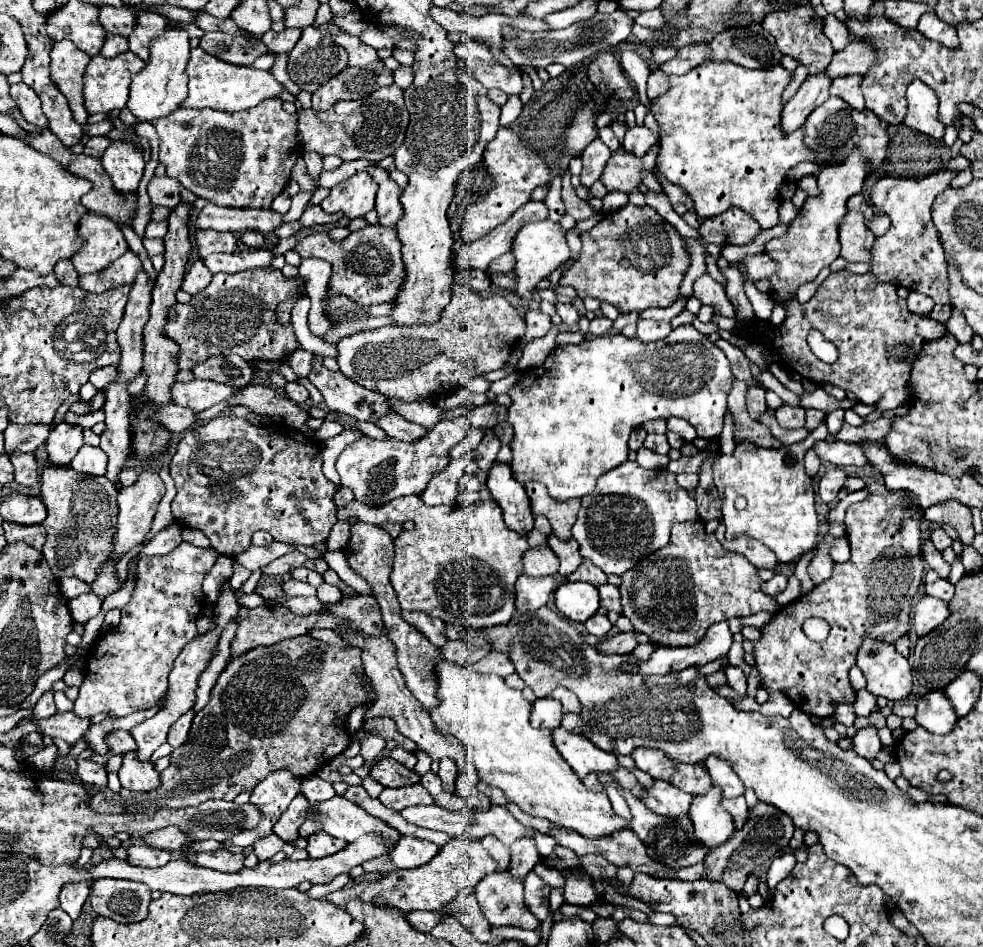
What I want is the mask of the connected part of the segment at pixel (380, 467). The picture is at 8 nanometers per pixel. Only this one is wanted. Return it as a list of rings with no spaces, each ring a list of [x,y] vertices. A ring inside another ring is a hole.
[[[458,406],[444,412],[442,422],[438,422],[434,428],[430,428],[430,432],[424,438],[420,438],[412,444],[410,442],[404,444],[394,438],[372,440],[368,436],[362,436],[360,440],[348,444],[336,460],[336,470],[340,474],[342,486],[352,488],[354,498],[364,504],[370,504],[370,506],[384,504],[398,496],[422,494],[422,490],[428,486],[432,476],[436,476],[450,464],[448,452],[470,430],[467,414],[468,410],[465,406]]]

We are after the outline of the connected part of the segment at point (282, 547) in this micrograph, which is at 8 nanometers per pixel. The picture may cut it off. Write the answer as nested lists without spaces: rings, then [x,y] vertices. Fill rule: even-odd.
[[[272,542],[270,546],[264,546],[264,548],[258,548],[258,546],[252,546],[248,548],[246,552],[238,554],[238,562],[242,566],[246,566],[248,570],[258,570],[266,564],[270,564],[272,560],[276,560],[278,556],[286,554],[286,552],[292,552],[296,550],[296,546],[290,546],[290,544],[282,544],[282,542]]]

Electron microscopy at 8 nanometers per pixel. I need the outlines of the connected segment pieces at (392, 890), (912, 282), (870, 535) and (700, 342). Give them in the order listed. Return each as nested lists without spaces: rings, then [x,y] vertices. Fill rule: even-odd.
[[[462,836],[462,838],[452,838],[450,842],[440,846],[438,856],[434,856],[434,860],[430,860],[424,866],[418,866],[414,870],[394,870],[378,882],[362,882],[356,886],[346,886],[338,892],[328,894],[326,900],[344,908],[350,898],[358,896],[358,898],[368,900],[368,902],[374,900],[376,904],[382,904],[382,906],[390,904],[390,906],[402,910],[404,914],[408,914],[412,910],[440,912],[448,902],[452,902],[456,898],[456,894],[462,888],[474,888],[478,884],[478,880],[482,880],[486,874],[494,872],[496,866],[498,864],[482,848],[480,842],[470,840],[468,836]]]
[[[940,170],[926,178],[880,178],[870,192],[872,204],[882,210],[890,220],[890,230],[876,238],[872,246],[874,260],[870,262],[870,272],[876,274],[880,282],[890,282],[894,286],[904,286],[914,292],[922,292],[940,304],[948,304],[948,278],[946,278],[946,258],[938,232],[930,218],[930,208],[934,198],[950,186],[956,172]],[[892,200],[892,202],[884,202]]]
[[[892,490],[890,494],[870,494],[864,502],[856,502],[846,510],[846,530],[848,542],[852,548],[852,556],[844,564],[834,564],[832,578],[818,584],[812,592],[796,598],[788,606],[780,608],[770,624],[762,628],[762,640],[754,644],[754,658],[758,672],[762,676],[762,688],[768,692],[786,694],[796,708],[810,716],[830,718],[834,714],[834,704],[852,704],[856,690],[850,686],[848,670],[856,664],[856,650],[864,636],[874,636],[876,640],[894,644],[900,636],[908,634],[910,620],[910,602],[918,592],[924,576],[924,560],[922,560],[922,508],[918,508],[918,500],[914,500],[912,492]],[[908,500],[912,506],[902,506]],[[806,618],[824,618],[830,624],[830,634],[826,642],[812,642],[802,632],[802,622]]]
[[[678,326],[676,330],[672,330],[664,340],[658,342],[640,342],[638,338],[626,338],[624,334],[608,334],[608,336],[598,336],[592,340],[584,340],[580,344],[564,344],[564,346],[556,346],[556,350],[546,358],[544,362],[544,372],[542,366],[536,370],[524,370],[520,374],[520,382],[508,392],[512,396],[512,406],[508,410],[508,422],[514,426],[514,440],[510,442],[512,448],[512,472],[514,478],[520,480],[522,484],[528,480],[542,480],[550,492],[552,498],[556,500],[570,500],[570,498],[582,498],[586,494],[590,494],[596,486],[596,478],[608,470],[612,470],[614,466],[622,464],[628,458],[629,448],[628,440],[632,434],[632,428],[638,428],[640,424],[648,422],[648,420],[656,420],[656,418],[664,418],[668,420],[670,416],[676,418],[684,418],[686,422],[690,422],[700,438],[718,438],[722,434],[722,426],[724,426],[724,416],[726,416],[726,398],[734,386],[734,374],[730,368],[728,358],[724,356],[724,352],[720,348],[716,348],[704,334],[700,334],[698,330],[694,330],[694,326]]]

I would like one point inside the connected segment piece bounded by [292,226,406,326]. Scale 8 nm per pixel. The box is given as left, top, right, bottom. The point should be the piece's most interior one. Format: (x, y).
(367, 268)

